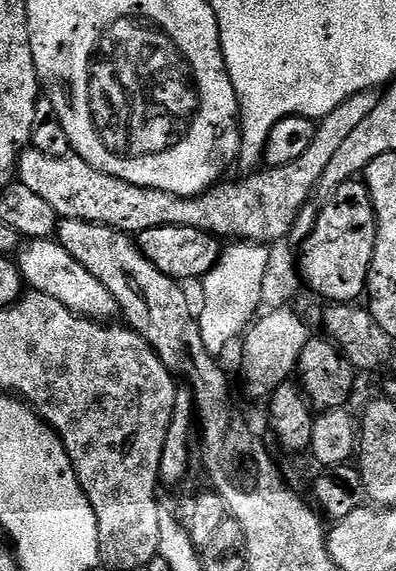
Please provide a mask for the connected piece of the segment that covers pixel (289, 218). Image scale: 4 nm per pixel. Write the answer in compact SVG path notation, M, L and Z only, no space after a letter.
M371 89L356 93L345 99L340 105L336 105L336 109L332 109L332 113L317 120L316 137L312 137L312 145L308 145L306 152L297 161L292 161L292 165L262 169L257 173L247 174L243 183L222 181L203 195L193 195L190 199L160 189L132 185L128 181L117 179L103 171L97 171L92 165L88 165L83 159L77 157L52 157L33 149L23 150L16 164L16 175L20 182L28 185L28 189L32 189L40 197L44 197L44 201L48 201L54 212L63 220L80 219L84 222L114 227L118 231L127 233L141 233L157 227L195 227L201 231L209 231L215 237L227 235L227 240L230 241L274 245L277 239L284 238L286 234L289 236L293 232L294 221L303 207L311 202L310 194L313 193L314 187L316 191L316 188L321 184L324 169L328 169L328 164L332 162L332 157L336 157L340 145L344 145L348 133L352 133L352 129L356 129L356 125L360 125L360 121L364 121L364 117L368 117L368 113L372 113L372 109L376 109L379 98L379 92Z

